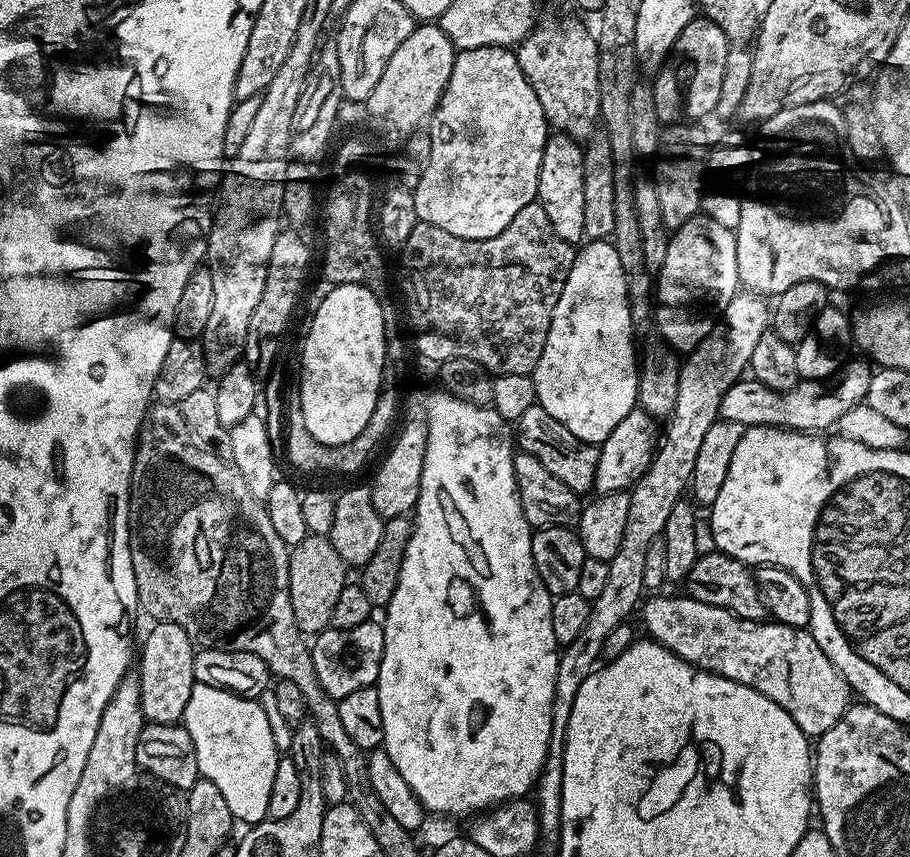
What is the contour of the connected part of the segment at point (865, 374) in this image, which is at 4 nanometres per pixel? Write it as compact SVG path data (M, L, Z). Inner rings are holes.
M867 359L864 360L852 360L849 364L847 361L832 382L836 384L829 383L826 386L822 380L801 379L788 392L773 392L759 384L755 378L741 378L734 386L730 386L730 390L726 390L726 394L722 394L719 419L745 426L787 426L792 430L807 430L812 434L828 430L824 428L831 424L832 427L839 425L840 419L850 414L850 410L867 401L874 368ZM828 386L829 388L824 388Z

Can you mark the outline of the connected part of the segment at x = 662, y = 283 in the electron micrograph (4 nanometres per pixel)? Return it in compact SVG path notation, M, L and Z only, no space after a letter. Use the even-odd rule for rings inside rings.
M691 216L671 233L666 262L658 273L659 335L677 350L695 348L717 323L739 288L735 231L722 226L722 222L714 222L709 216Z

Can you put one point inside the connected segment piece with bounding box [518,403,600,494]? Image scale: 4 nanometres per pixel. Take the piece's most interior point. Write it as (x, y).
(572, 461)

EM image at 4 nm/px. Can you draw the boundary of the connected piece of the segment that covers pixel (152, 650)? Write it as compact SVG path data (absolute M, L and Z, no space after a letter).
M169 620L153 623L148 637L143 639L144 650L139 651L140 693L145 721L153 724L171 724L179 721L190 699L191 688L196 685L194 658L197 649L188 632Z

